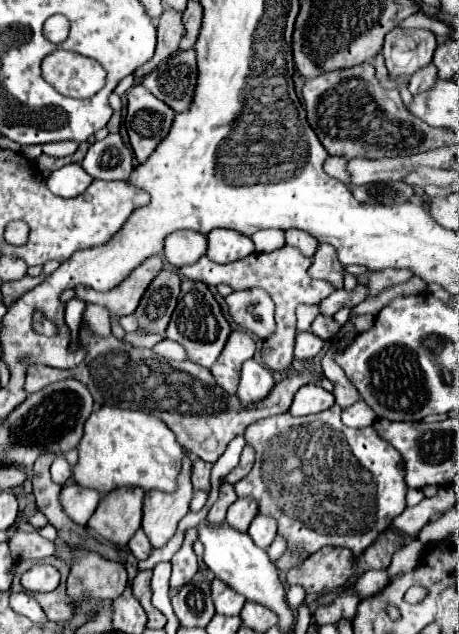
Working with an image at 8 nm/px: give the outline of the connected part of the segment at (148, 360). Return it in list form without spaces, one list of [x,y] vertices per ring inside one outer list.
[[[80,329],[78,337],[86,349],[86,359],[76,369],[52,369],[48,365],[30,365],[24,385],[26,393],[36,393],[38,389],[68,377],[84,381],[90,387],[96,405],[114,405],[150,413],[174,431],[178,443],[186,449],[188,455],[202,457],[212,463],[226,451],[228,443],[234,437],[244,435],[244,429],[248,425],[288,411],[294,393],[302,385],[318,383],[322,377],[322,373],[314,373],[308,369],[292,373],[284,377],[280,383],[276,383],[272,393],[268,393],[264,401],[256,401],[256,405],[240,405],[240,399],[236,395],[228,395],[224,393],[224,389],[220,389],[220,385],[216,385],[208,369],[192,361],[166,361],[152,349],[132,347],[130,343],[116,339],[114,335],[100,337],[90,333],[90,329]]]

